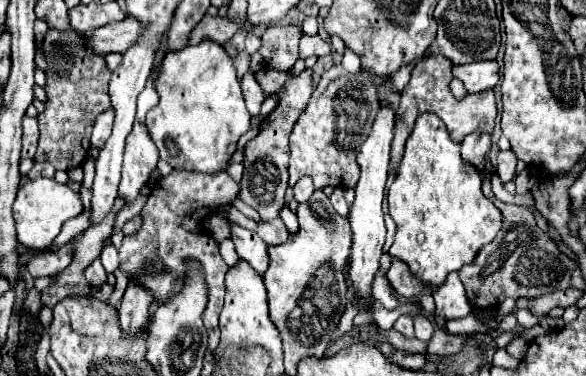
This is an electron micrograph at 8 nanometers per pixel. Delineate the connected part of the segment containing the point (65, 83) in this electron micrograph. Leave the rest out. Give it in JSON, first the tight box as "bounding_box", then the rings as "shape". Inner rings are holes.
{"bounding_box":[36,29,110,171],"shape":[[[50,29],[44,39],[44,57],[48,61],[46,71],[46,111],[38,115],[40,123],[40,143],[36,151],[36,161],[48,161],[56,169],[70,171],[88,155],[90,149],[90,133],[96,117],[110,107],[108,97],[108,81],[110,69],[106,67],[104,59],[92,55],[88,47],[84,47],[82,35],[74,29],[58,31]]]}

